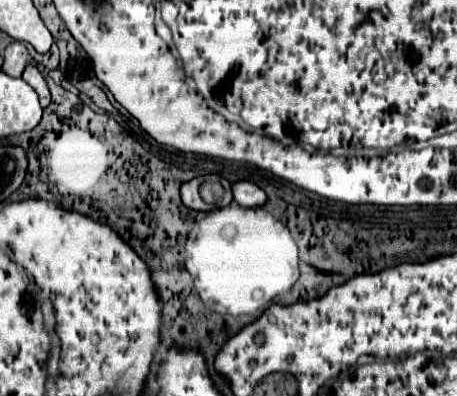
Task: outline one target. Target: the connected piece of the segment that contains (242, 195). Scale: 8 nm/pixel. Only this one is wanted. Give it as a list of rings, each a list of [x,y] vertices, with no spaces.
[[[249,180],[233,182],[231,190],[233,190],[233,200],[239,206],[251,208],[251,206],[263,206],[265,204],[265,192],[257,184],[253,184]]]

